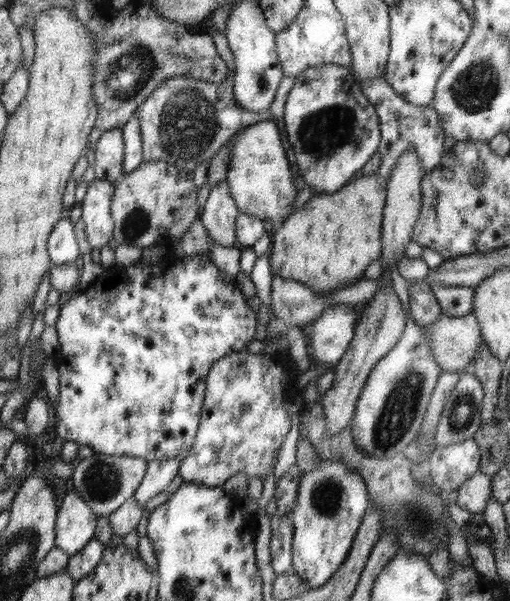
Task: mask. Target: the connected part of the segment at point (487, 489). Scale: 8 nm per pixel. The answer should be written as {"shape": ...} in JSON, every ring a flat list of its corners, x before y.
{"shape":[[478,471,458,488,456,504,470,511,472,515,483,513,487,509,487,503,493,497,492,488,492,477]]}

